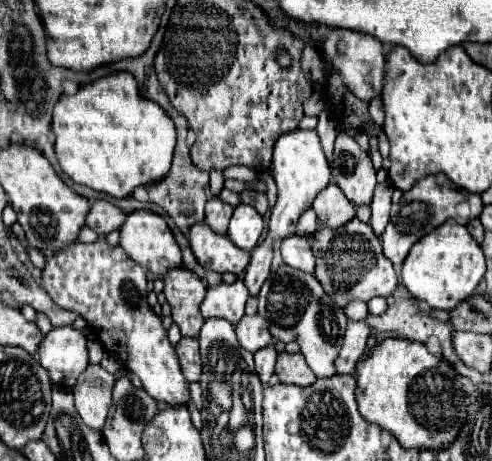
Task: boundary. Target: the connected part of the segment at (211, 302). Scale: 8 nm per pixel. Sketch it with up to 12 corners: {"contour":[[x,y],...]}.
{"contour":[[208,287],[200,311],[206,319],[222,317],[236,325],[244,315],[248,289]]}

